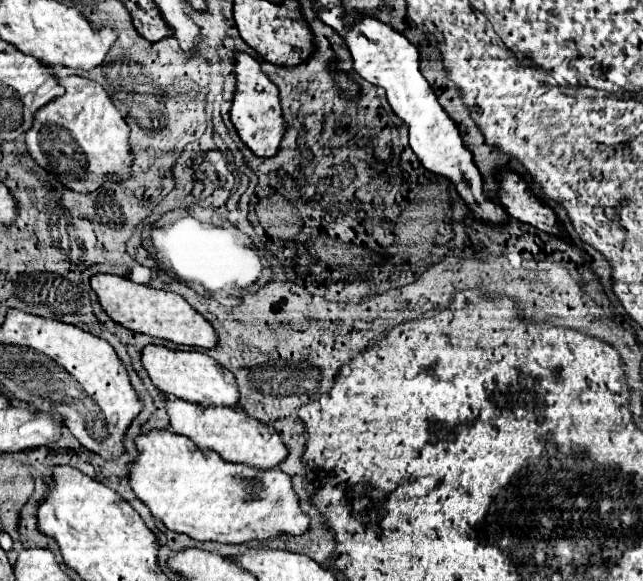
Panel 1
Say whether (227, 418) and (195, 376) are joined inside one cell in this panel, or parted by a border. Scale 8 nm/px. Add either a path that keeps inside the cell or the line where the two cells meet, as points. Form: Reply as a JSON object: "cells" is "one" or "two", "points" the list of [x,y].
{"cells":"two","points":[[169,397],[173,396],[190,401],[191,403],[198,403],[206,408],[210,406],[240,408]]}

